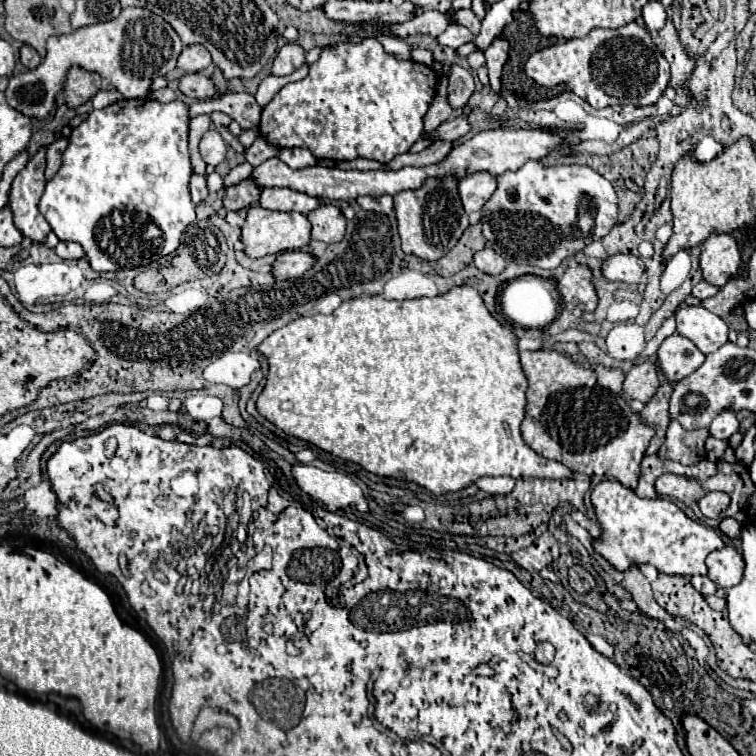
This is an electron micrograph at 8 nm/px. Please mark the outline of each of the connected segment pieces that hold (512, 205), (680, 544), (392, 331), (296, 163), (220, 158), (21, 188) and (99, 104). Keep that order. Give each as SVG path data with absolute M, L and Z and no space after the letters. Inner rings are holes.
M529 161L515 173L509 171L499 175L497 185L497 191L483 207L483 235L507 261L555 269L565 257L585 249L591 241L605 237L617 223L617 195L613 185L591 167L537 167L535 161ZM583 197L587 197L589 203L581 203ZM583 205L591 209L593 223L579 223ZM535 215L549 223L535 223Z
M601 481L591 493L591 503L601 525L601 539L595 541L595 551L619 571L649 563L667 575L707 575L705 557L725 547L711 527L689 519L673 501L641 499L619 481Z
M467 285L453 287L451 291L437 295L433 299L421 297L421 299L409 299L409 301L389 301L381 295L367 295L357 299L343 301L331 315L313 315L313 317L299 317L291 321L289 325L273 331L267 339L261 341L257 347L261 353L265 353L269 361L269 375L267 385L263 393L257 399L257 411L271 423L275 423L279 429L283 429L287 435L293 435L297 439L303 439L335 457L341 457L345 461L353 461L361 465L365 471L381 475L381 477L397 477L413 481L425 489L429 489L435 495L441 493L455 493L477 479L491 475L507 475L514 479L519 477L535 477L535 479L573 479L573 471L565 467L559 461L545 459L537 455L533 449L527 447L527 443L521 437L521 421L525 419L525 391L527 391L527 379L525 371L519 361L519 349L517 349L517 337L511 329L503 327L485 307L481 295ZM281 403L289 403L291 409L281 409Z
M281 149L279 159L292 169L311 167L313 163L317 163L317 159L309 149Z
M209 129L201 143L199 143L199 151L201 151L201 157L205 159L207 165L219 165L225 161L225 153L227 153L227 145L223 141L223 137L219 135L217 129Z
M41 147L27 163L23 171L13 179L13 187L9 193L9 207L13 211L13 219L17 229L29 237L31 241L45 241L51 233L49 223L39 213L37 205L45 189L45 147Z
M97 91L91 101L93 101L95 109L103 109L107 105L113 105L113 103L121 101L121 99L123 99L123 95L119 91Z

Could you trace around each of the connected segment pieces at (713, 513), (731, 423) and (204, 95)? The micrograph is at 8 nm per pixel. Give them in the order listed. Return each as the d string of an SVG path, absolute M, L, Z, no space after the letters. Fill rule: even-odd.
M707 493L707 495L699 501L701 513L703 513L705 517L709 517L709 519L717 519L719 513L721 513L723 509L727 509L727 505L729 505L729 495L725 495L725 493Z
M721 411L711 427L709 427L711 435L717 437L717 439L729 439L735 431L739 431L739 419L737 419L737 413L735 411Z
M201 73L183 75L179 81L179 89L183 95L189 95L191 99L219 99L221 97L213 79Z

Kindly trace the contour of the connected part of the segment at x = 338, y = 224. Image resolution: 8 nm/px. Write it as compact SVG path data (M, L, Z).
M333 203L321 205L319 209L311 211L307 215L307 219L313 225L311 239L323 241L323 243L335 243L335 241L341 241L343 235L345 235L347 221L345 221L341 209L335 207Z

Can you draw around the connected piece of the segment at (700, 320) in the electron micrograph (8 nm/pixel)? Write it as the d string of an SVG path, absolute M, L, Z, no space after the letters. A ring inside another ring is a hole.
M685 307L685 309L677 309L675 313L677 317L677 333L691 339L699 351L703 351L705 355L717 351L721 345L727 343L727 333L729 327L727 323L707 311L705 307Z

